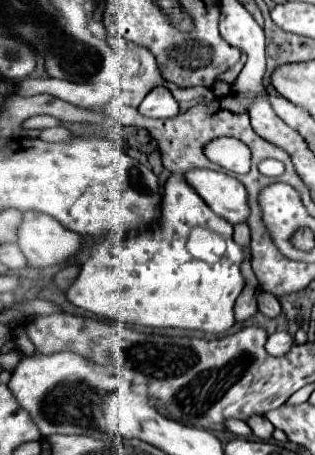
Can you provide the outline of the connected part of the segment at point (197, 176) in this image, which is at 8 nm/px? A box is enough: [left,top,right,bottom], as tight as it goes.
[183,168,247,224]

